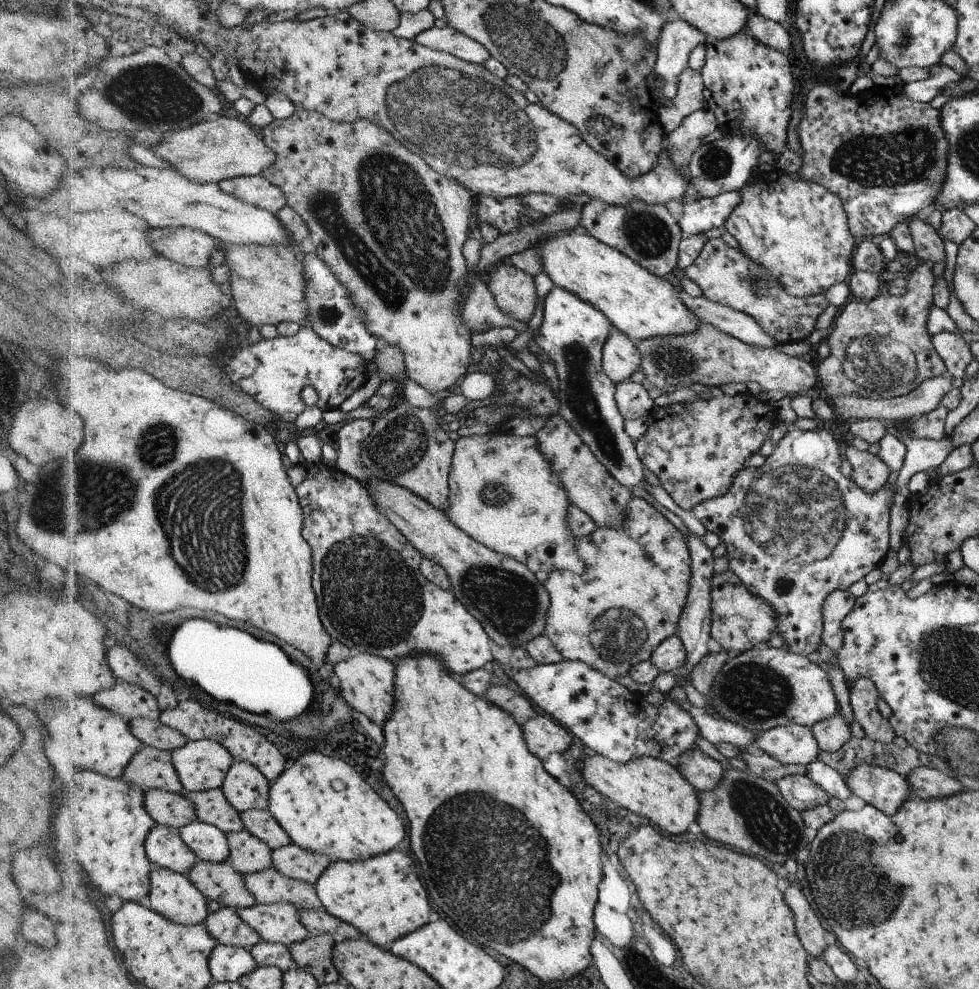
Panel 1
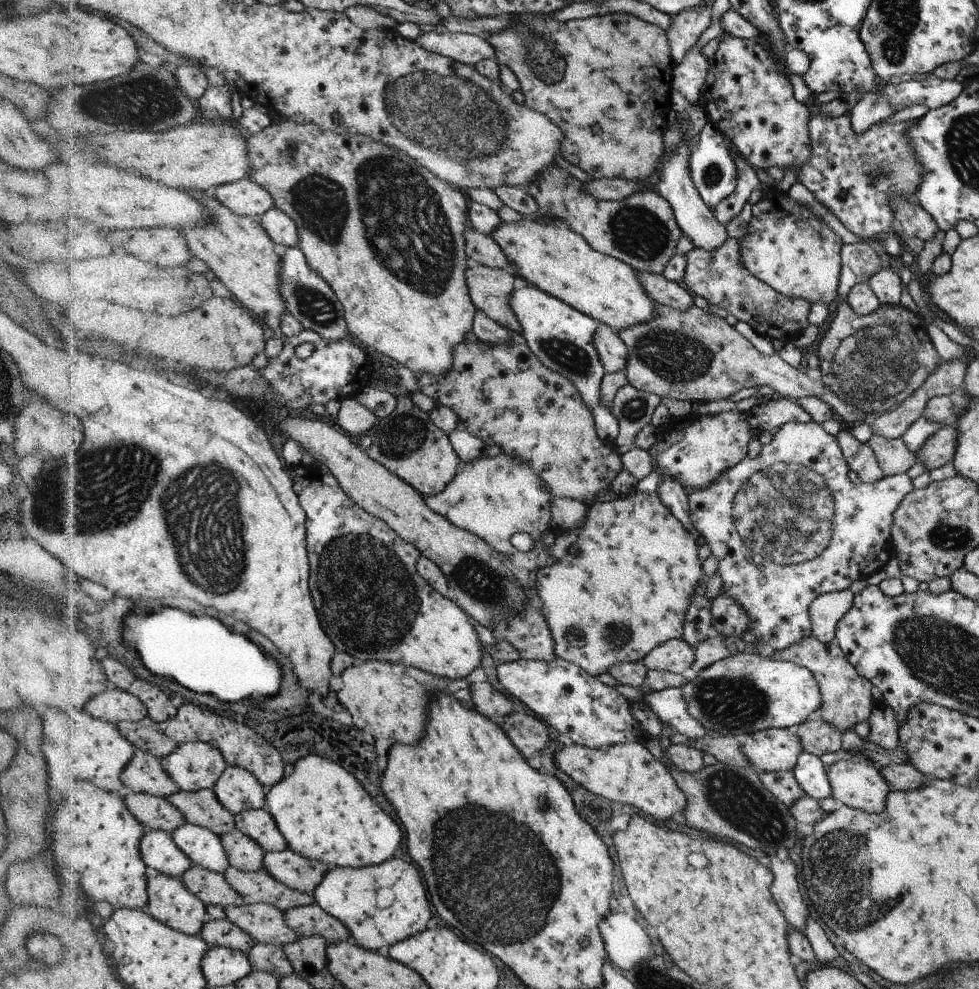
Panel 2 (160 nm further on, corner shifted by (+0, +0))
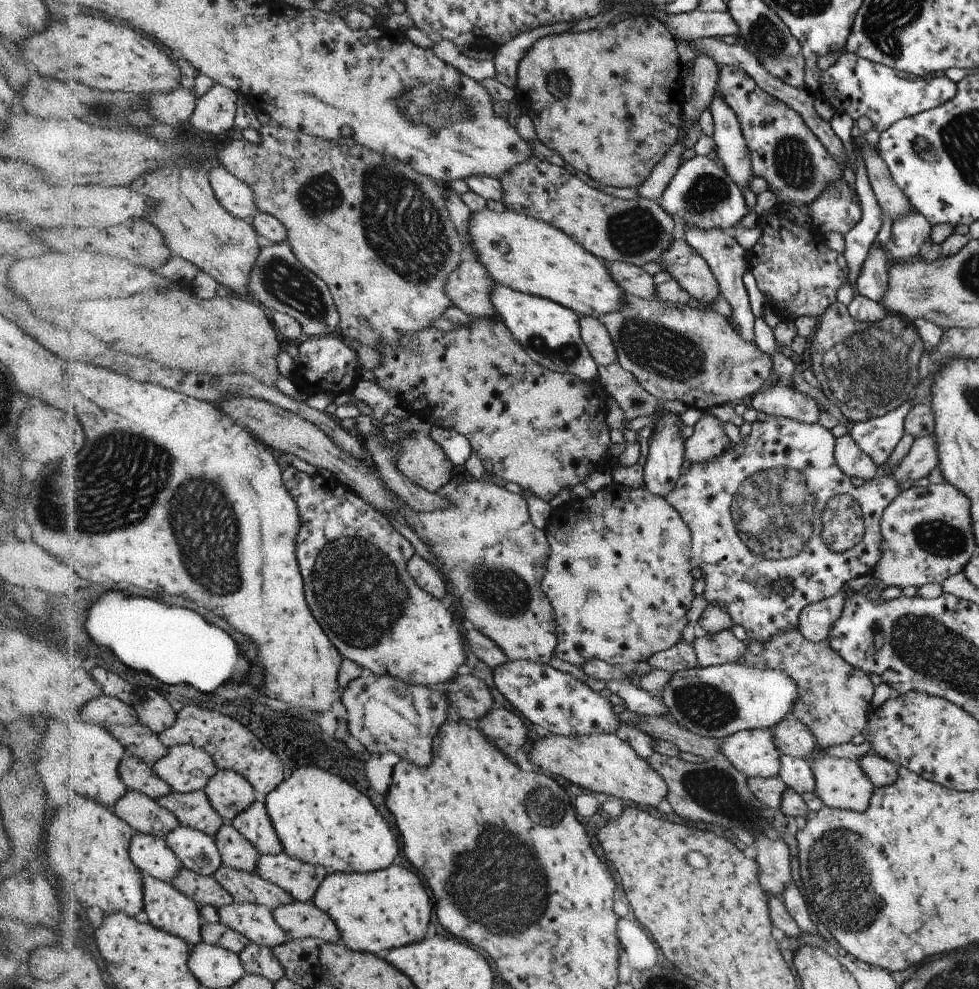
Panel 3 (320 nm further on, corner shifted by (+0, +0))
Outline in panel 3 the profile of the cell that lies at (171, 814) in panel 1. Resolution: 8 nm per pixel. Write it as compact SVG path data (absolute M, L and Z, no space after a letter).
M130 790L114 808L115 813L140 833L167 838L180 828L181 822L173 811L142 791Z

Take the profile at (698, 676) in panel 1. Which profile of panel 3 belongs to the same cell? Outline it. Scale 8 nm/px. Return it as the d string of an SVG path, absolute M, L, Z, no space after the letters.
M729 629L696 637L692 645L702 667L738 663L747 650L746 641L739 641Z

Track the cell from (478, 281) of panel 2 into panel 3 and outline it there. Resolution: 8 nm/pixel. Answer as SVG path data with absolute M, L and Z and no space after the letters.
M472 254L462 259L456 270L449 274L445 293L458 307L470 317L496 317L495 308L489 294L496 285L485 267Z

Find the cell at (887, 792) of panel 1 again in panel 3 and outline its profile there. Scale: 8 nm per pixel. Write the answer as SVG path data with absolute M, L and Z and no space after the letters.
M819 753L810 760L810 768L815 774L814 793L821 798L823 804L828 808L846 809L864 812L869 808L873 792L876 787L873 782L862 772L857 762L831 757L826 753Z

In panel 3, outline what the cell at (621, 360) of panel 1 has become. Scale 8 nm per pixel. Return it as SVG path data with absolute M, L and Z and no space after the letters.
M580 316L581 337L598 365L608 366L617 362L617 349L609 329L596 317Z

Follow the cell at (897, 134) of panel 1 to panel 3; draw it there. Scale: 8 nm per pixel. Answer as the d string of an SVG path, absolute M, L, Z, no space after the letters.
M844 178L829 185L806 211L813 220L813 229L822 236L829 232L845 235L863 215L857 194L849 188Z

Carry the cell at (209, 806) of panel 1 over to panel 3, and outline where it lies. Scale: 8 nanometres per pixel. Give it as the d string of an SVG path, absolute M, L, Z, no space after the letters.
M205 790L188 794L173 792L159 799L158 802L177 814L185 827L206 831L206 834L215 838L220 829L227 824L225 818L214 808Z

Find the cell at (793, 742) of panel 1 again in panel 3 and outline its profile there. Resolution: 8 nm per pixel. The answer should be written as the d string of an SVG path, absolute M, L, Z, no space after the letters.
M770 729L743 730L723 740L721 754L749 777L778 777L781 751Z

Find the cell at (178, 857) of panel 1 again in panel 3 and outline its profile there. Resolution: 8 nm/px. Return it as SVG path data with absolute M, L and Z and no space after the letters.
M137 832L133 838L131 855L145 874L150 873L166 882L172 883L185 866L167 839L148 833Z

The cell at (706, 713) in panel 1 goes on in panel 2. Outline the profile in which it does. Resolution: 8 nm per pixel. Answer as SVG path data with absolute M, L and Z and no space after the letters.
M666 688L660 691L644 692L644 696L635 695L643 703L648 704L654 714L666 726L670 726L675 733L684 734L689 739L704 738L712 732L704 728L698 720L688 714L686 700L680 688Z

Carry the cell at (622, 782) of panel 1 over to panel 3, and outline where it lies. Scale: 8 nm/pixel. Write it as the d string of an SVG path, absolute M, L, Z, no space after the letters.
M550 733L531 744L529 758L544 774L564 776L572 784L588 791L603 792L620 800L630 800L640 806L654 806L669 792L668 784L630 747L627 741L608 733L589 735L555 735Z

